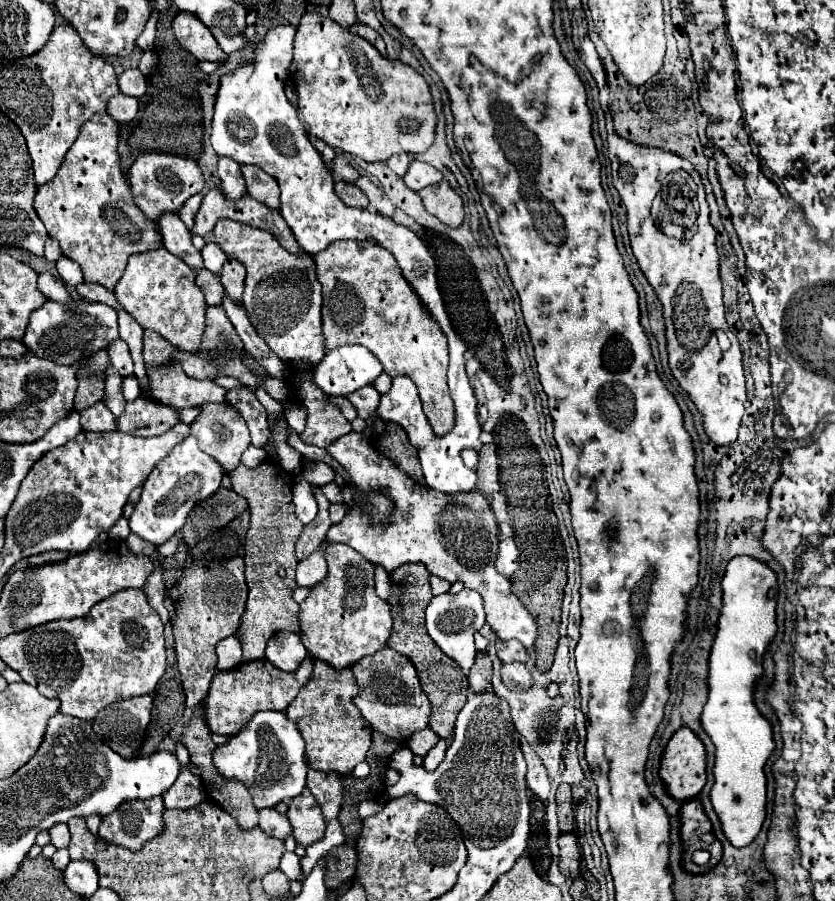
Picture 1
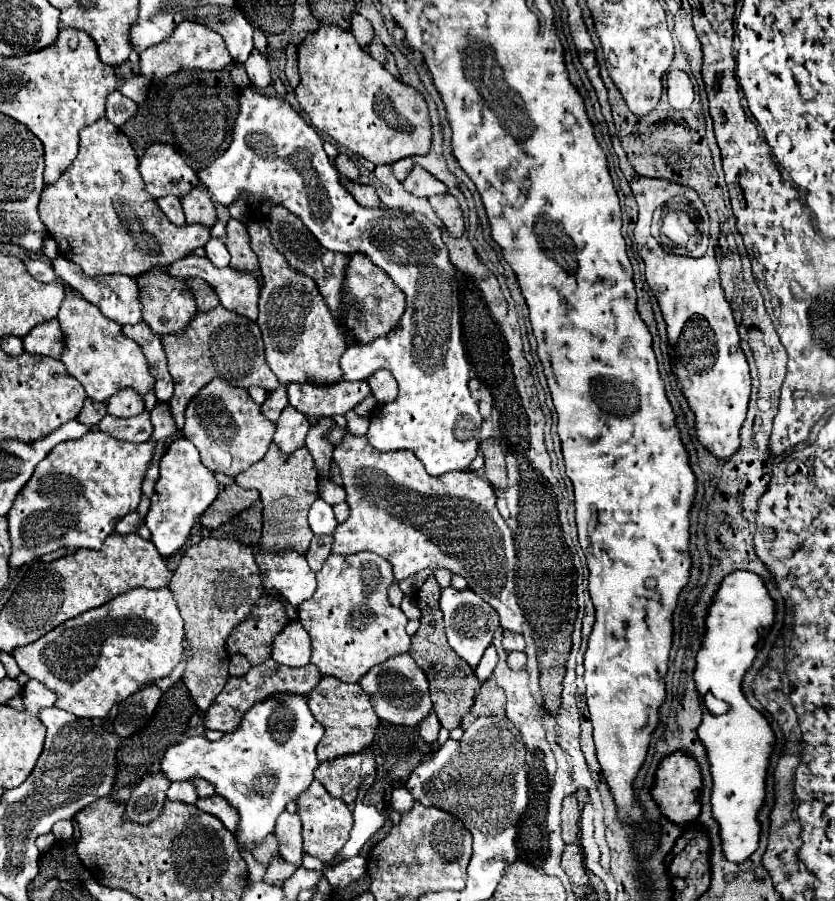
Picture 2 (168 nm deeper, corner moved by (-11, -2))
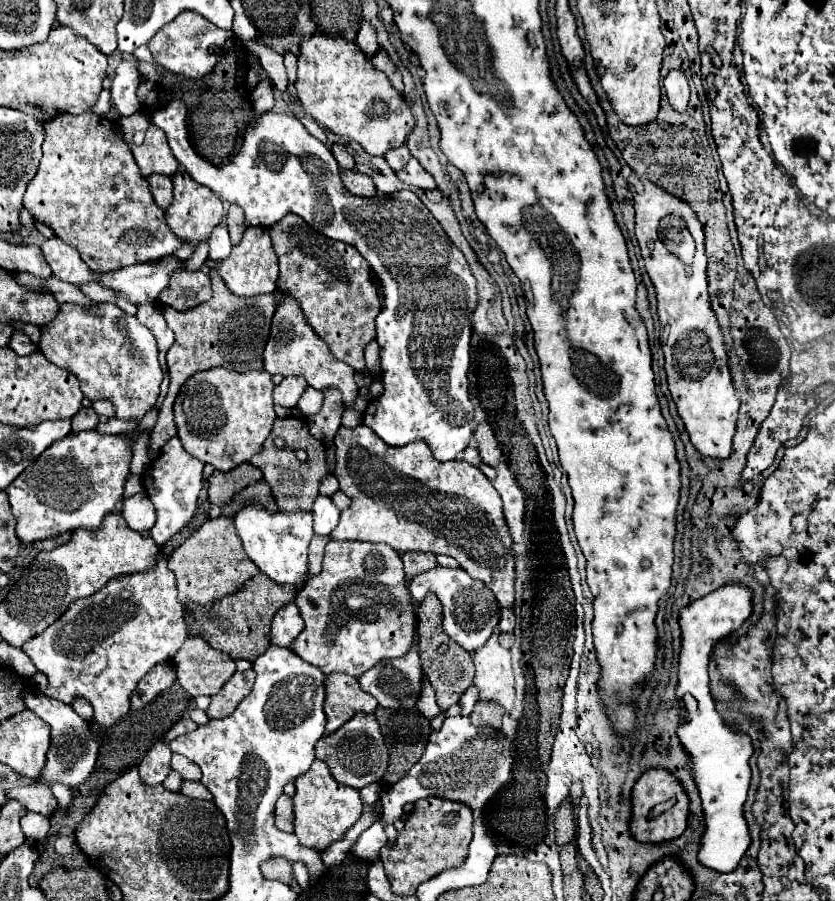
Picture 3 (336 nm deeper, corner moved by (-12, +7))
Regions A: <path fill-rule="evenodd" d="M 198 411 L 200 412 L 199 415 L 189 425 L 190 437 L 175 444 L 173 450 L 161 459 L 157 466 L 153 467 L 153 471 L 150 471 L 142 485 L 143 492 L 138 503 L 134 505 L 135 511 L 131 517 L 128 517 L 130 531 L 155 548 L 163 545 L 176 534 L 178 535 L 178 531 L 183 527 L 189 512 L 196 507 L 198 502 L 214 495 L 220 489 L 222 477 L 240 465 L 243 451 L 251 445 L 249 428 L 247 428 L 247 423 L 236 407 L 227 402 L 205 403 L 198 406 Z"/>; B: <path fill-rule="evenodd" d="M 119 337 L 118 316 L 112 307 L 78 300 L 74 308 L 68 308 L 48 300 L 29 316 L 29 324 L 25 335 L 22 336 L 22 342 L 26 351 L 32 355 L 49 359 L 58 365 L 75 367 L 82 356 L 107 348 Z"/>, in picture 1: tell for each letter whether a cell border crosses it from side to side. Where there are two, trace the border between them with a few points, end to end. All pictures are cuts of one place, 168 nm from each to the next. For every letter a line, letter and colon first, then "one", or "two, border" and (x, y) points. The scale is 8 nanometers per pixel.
A: two, border (190, 436), (202, 450), (216, 461), (225, 473)
B: one

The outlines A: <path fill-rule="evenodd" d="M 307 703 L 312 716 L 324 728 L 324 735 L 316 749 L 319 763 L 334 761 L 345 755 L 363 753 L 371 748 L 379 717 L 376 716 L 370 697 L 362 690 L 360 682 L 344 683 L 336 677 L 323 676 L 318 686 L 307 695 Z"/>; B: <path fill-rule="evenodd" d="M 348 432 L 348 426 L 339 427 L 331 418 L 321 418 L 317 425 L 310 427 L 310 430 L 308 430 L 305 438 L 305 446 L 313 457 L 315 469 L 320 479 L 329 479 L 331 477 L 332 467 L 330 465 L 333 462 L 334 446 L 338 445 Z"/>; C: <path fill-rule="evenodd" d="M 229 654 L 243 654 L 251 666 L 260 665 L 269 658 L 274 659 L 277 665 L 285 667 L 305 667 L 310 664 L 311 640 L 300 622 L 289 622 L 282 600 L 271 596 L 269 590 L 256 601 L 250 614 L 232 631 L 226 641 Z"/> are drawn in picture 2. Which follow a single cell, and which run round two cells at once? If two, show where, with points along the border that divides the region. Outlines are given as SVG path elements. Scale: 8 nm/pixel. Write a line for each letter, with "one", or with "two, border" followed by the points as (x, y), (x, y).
A: one
B: two, border (335, 424), (322, 436), (333, 446)
C: two, border (289, 622), (271, 642), (271, 657)

